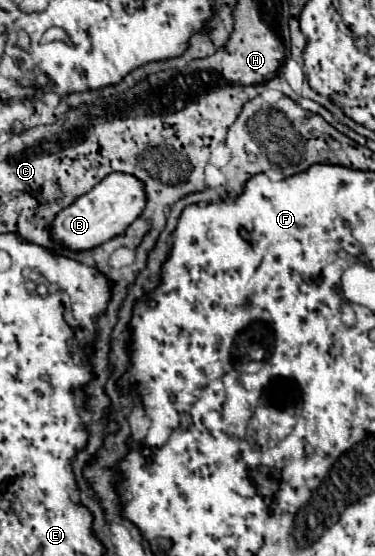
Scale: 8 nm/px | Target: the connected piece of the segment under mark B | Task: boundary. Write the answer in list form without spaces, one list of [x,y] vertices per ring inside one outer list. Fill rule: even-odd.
[[[112,173],[102,179],[92,191],[78,197],[72,205],[62,209],[50,225],[50,239],[54,243],[70,249],[70,251],[86,251],[94,249],[126,231],[126,227],[142,213],[146,203],[146,195],[142,183],[124,173]]]

